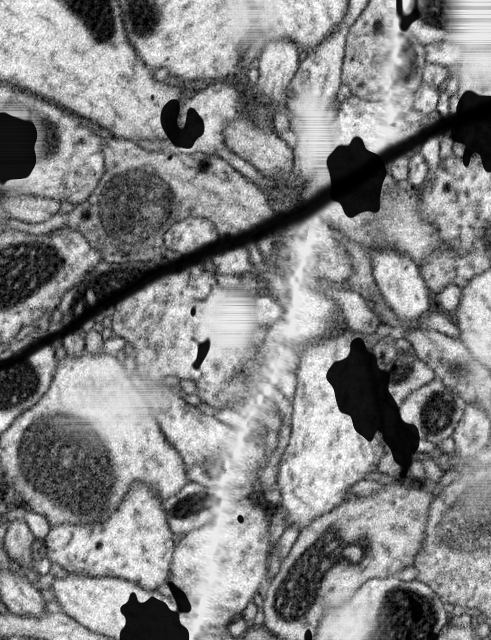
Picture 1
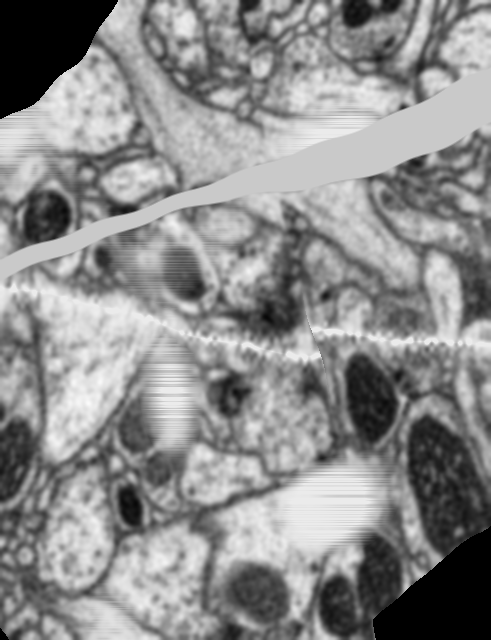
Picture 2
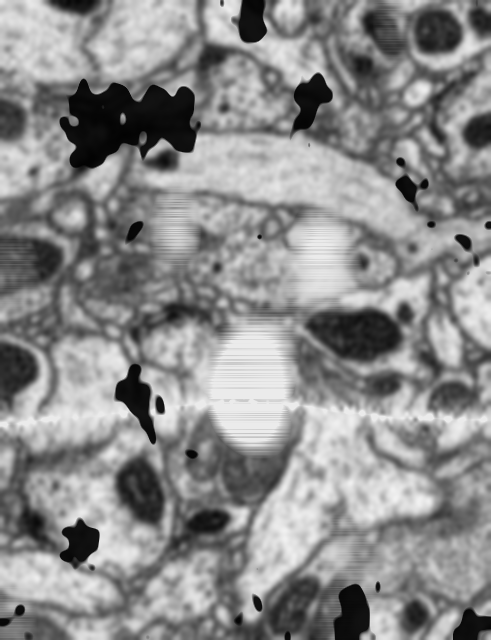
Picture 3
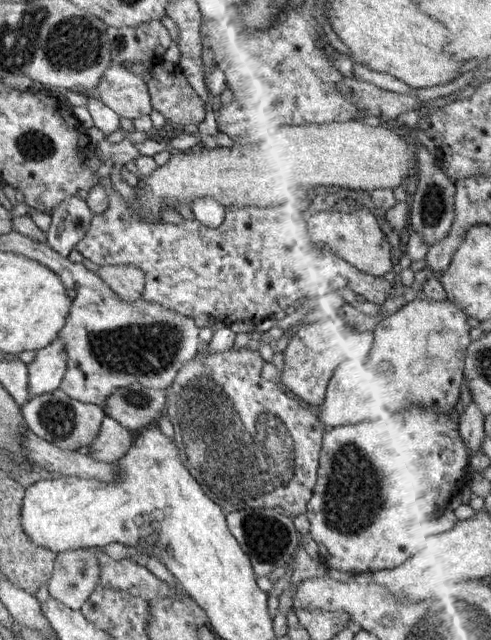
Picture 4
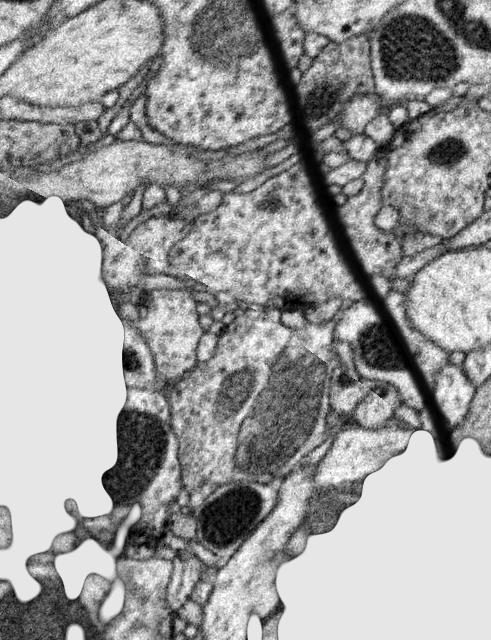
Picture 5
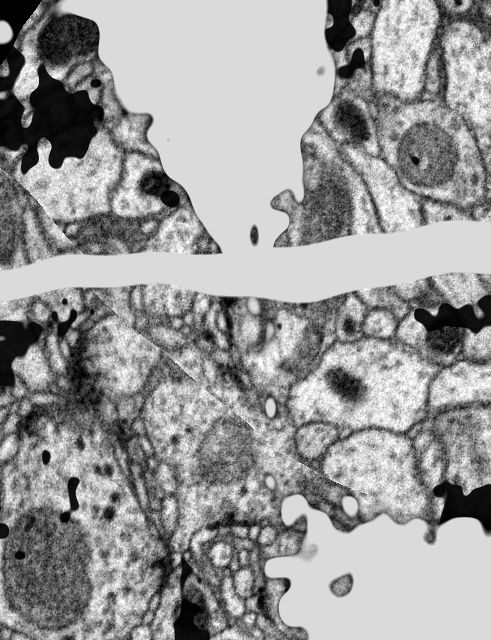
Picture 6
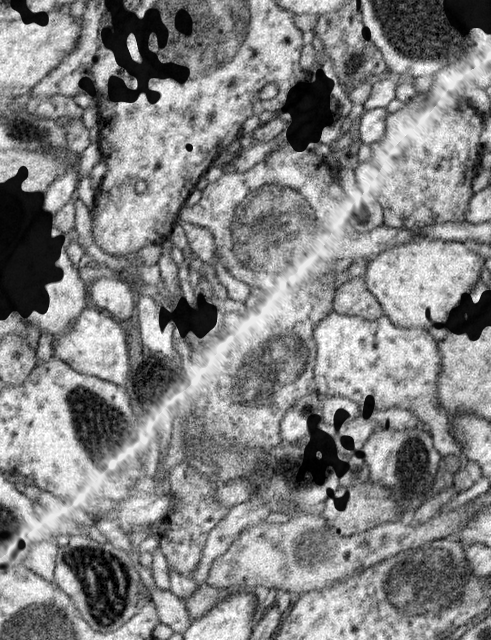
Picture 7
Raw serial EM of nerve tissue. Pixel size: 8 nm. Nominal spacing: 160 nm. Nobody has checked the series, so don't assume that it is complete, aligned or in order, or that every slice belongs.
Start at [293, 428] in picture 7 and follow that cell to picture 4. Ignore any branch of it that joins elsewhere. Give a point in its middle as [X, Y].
[135, 407]

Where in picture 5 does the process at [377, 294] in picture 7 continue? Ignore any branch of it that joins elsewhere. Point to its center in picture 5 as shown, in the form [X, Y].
[465, 299]

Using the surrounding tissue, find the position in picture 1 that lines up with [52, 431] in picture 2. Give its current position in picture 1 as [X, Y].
[300, 538]

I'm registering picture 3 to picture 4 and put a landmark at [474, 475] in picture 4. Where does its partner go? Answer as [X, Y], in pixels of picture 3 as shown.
[2, 485]

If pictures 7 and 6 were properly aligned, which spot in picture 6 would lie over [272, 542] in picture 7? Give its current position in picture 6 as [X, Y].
[387, 135]

